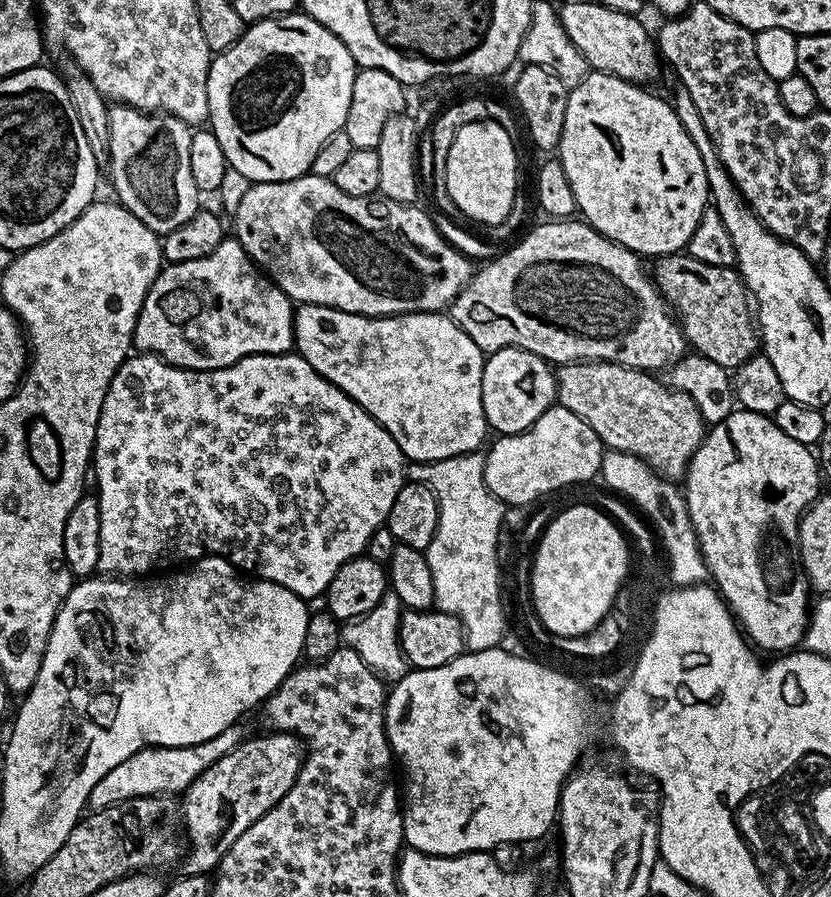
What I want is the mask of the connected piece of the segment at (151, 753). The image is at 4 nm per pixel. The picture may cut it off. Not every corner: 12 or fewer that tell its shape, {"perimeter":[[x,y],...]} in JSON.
{"perimeter":[[240,726],[194,746],[139,748],[94,790],[88,808],[183,794],[238,747]]}

